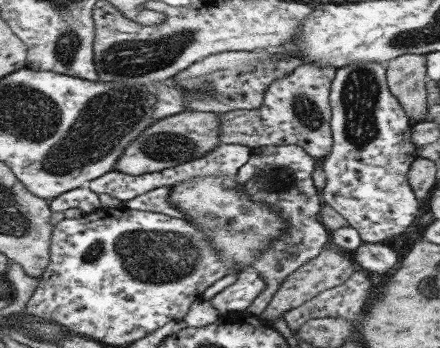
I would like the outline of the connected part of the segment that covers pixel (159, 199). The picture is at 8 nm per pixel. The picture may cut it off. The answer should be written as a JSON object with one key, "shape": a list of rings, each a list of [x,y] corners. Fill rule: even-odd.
{"shape":[[[161,187],[153,191],[138,195],[136,198],[130,199],[123,203],[123,207],[129,210],[147,211],[167,214],[171,217],[186,219],[186,213],[182,213],[182,209],[175,207],[168,199],[168,195],[173,189],[169,187]]]}

